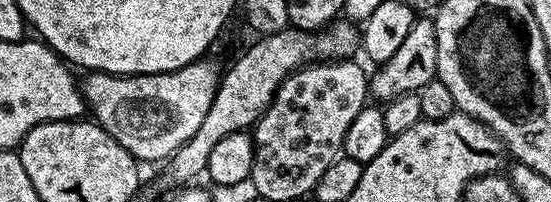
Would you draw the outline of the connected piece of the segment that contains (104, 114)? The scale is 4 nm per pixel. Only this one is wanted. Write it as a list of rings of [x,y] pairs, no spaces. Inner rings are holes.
[[[208,59],[192,61],[186,67],[169,73],[125,75],[92,71],[85,76],[88,77],[85,81],[83,78],[82,92],[96,124],[101,125],[114,139],[118,139],[118,143],[122,143],[122,147],[126,147],[126,151],[130,151],[130,155],[135,157],[137,162],[160,161],[159,163],[164,163],[173,153],[180,150],[182,143],[192,138],[194,131],[198,131],[198,127],[202,127],[202,121],[206,119],[206,113],[210,111],[210,105],[214,103],[214,95],[220,86],[221,76],[221,70],[216,70]]]

